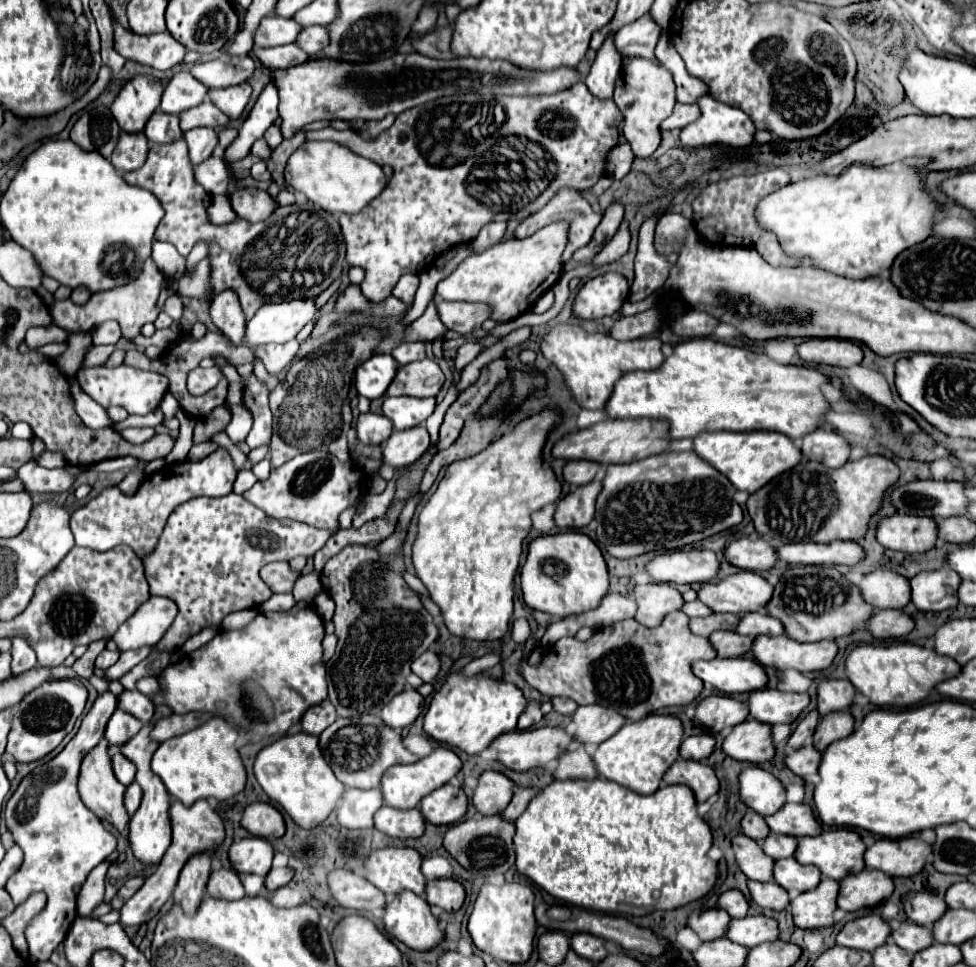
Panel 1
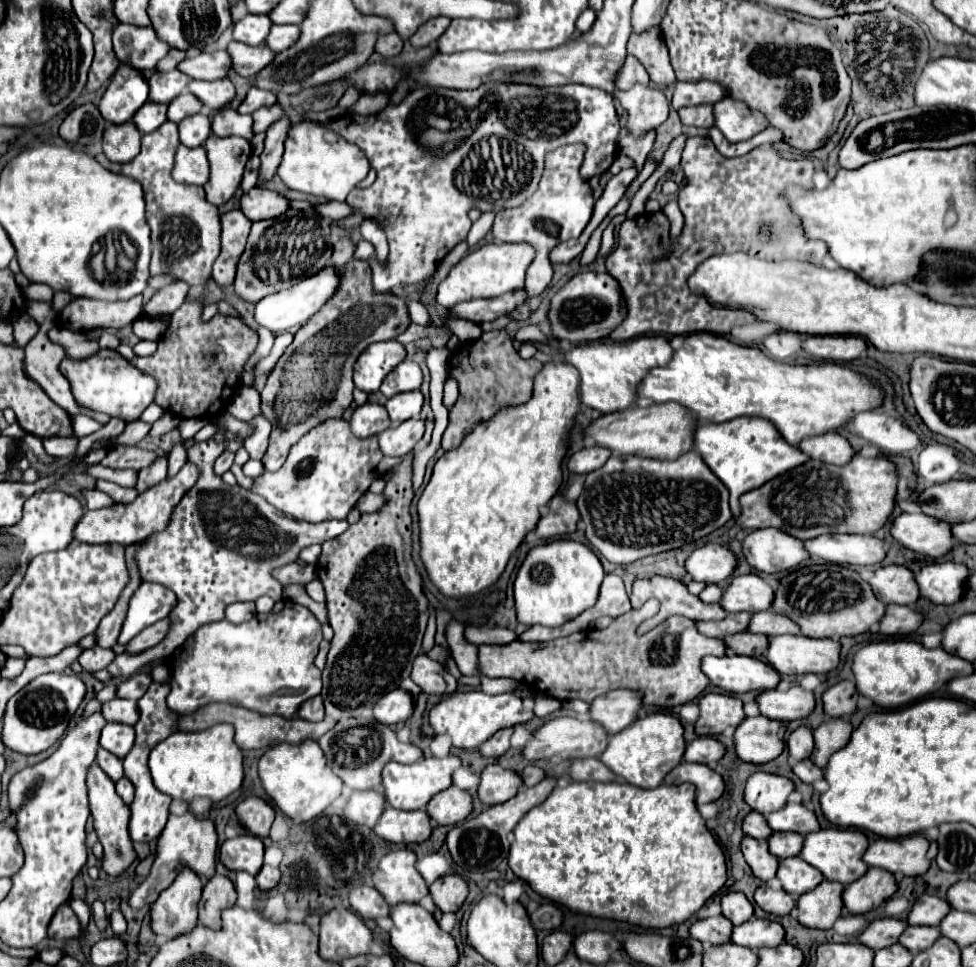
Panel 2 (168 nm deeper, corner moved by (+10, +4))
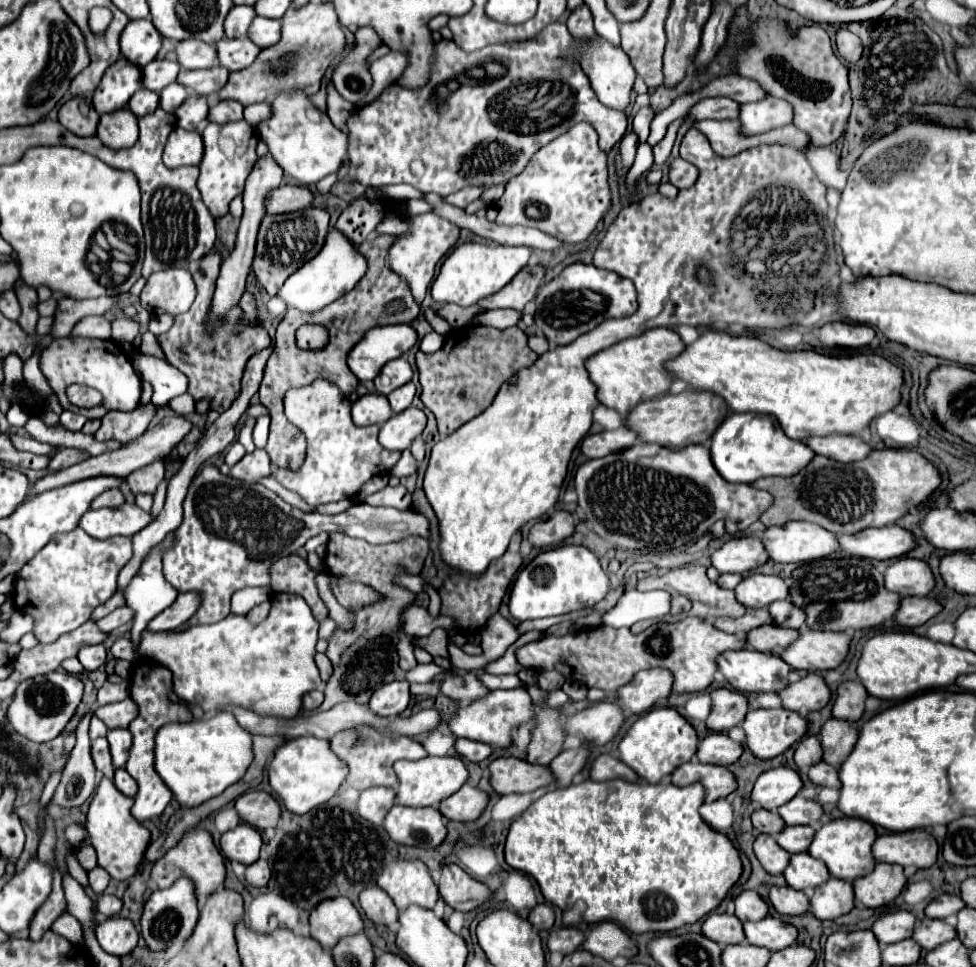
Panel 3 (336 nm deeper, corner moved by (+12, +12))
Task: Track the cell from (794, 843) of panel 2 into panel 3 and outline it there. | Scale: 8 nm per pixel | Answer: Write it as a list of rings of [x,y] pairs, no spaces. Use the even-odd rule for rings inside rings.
[[[786,825],[778,835],[774,835],[776,843],[788,853],[808,851],[812,837],[814,837],[814,827],[808,827],[808,825],[796,825],[796,827]]]

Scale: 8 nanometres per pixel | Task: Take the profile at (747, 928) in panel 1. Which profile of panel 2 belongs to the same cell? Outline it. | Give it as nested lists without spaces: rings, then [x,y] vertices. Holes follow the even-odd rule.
[[[750,919],[738,927],[734,927],[732,943],[738,943],[748,949],[762,949],[762,947],[778,947],[784,943],[784,927],[780,923],[768,919]]]

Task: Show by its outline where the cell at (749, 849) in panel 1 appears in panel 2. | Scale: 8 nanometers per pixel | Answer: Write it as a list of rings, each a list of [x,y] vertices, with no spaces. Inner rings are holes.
[[[746,837],[746,839],[742,841],[742,853],[744,853],[746,863],[752,867],[752,873],[754,873],[758,879],[770,881],[770,879],[776,877],[780,859],[774,857],[774,855],[770,855],[766,841],[758,841],[758,839]]]

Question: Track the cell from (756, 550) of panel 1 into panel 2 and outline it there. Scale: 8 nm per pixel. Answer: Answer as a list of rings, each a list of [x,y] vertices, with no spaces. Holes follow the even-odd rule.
[[[758,529],[744,539],[746,561],[764,573],[780,573],[810,559],[802,539],[780,529]]]

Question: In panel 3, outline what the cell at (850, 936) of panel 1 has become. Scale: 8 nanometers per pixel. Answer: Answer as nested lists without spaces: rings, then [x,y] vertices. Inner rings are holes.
[[[894,911],[894,913],[882,915],[872,925],[872,933],[882,945],[888,945],[900,939],[908,939],[914,931],[914,923],[916,923],[916,917],[910,911]]]

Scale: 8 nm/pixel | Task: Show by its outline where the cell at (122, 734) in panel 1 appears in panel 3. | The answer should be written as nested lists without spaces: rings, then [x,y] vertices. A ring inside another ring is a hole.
[[[128,727],[110,729],[106,739],[110,743],[110,753],[112,753],[114,767],[122,767],[128,761],[128,751],[130,751],[130,745],[132,745],[132,735],[130,735]]]

